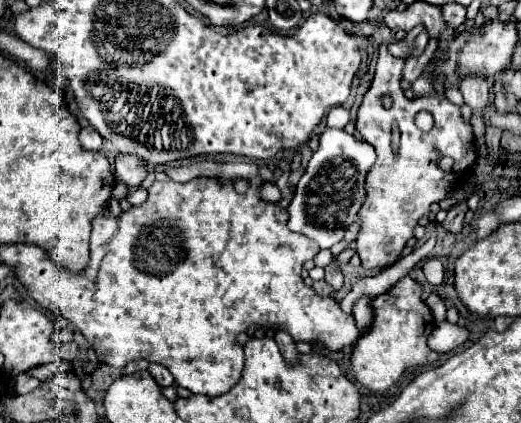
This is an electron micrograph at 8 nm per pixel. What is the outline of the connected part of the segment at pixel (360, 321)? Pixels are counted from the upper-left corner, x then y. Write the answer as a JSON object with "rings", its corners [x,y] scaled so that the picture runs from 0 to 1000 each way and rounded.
{"rings":[[[689,707],[685,716],[681,716],[681,726],[678,726],[678,740],[681,740],[681,759],[685,759],[685,768],[689,768],[689,783],[697,787],[697,783],[704,783],[704,768],[712,764],[712,707]]]}

